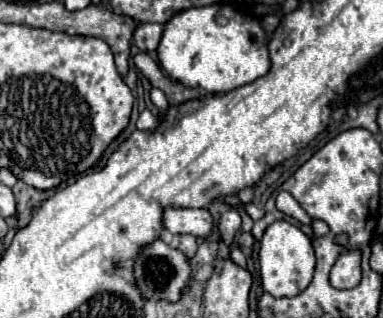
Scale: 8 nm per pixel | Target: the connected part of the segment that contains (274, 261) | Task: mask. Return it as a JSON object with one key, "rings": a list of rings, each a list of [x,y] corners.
{"rings":[[[275,220],[273,224],[269,224],[259,242],[259,272],[263,290],[275,298],[297,296],[309,286],[313,270],[315,270],[315,254],[311,240],[297,226],[285,220]]]}

